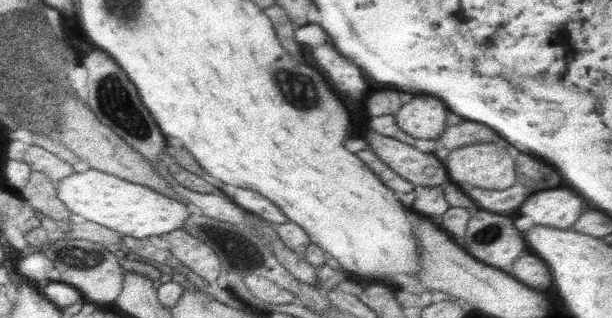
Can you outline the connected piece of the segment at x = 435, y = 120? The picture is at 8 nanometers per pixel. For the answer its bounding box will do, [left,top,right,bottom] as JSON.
[393,96,449,142]

